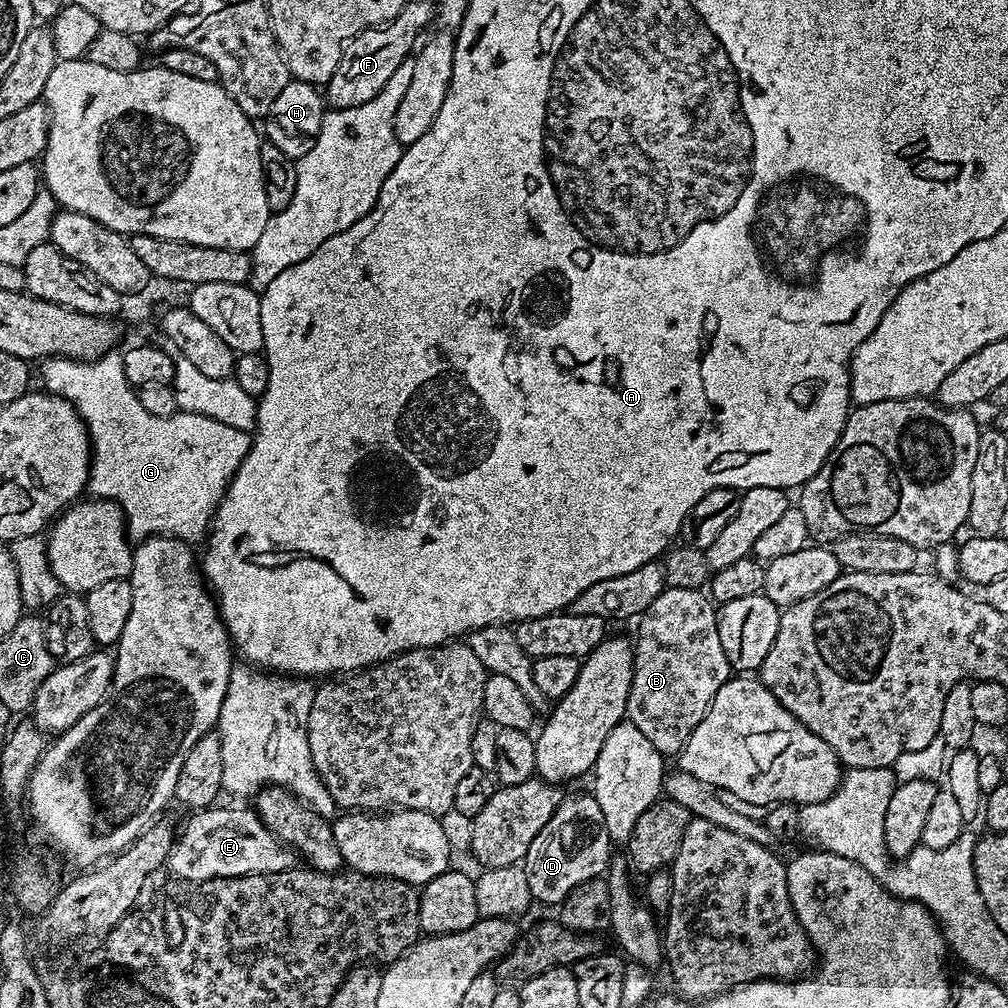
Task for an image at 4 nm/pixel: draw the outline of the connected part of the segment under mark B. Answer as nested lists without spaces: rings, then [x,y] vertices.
[[[665,587],[664,592],[658,594],[658,598],[654,598],[654,602],[650,602],[650,606],[640,615],[638,623],[635,625],[635,627],[637,626],[637,637],[635,636],[634,651],[632,653],[632,681],[630,682],[630,698],[628,699],[626,720],[633,723],[638,730],[642,730],[643,737],[654,746],[654,749],[660,751],[665,758],[671,758],[671,756],[672,758],[679,757],[680,752],[690,738],[690,734],[694,734],[698,722],[702,722],[702,718],[707,714],[714,694],[718,694],[718,690],[722,690],[722,686],[733,675],[734,669],[728,665],[726,650],[722,650],[722,638],[718,638],[717,615],[717,605],[703,591]]]

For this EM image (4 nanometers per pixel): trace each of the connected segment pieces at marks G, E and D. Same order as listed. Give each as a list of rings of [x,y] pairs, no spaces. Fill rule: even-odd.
[[[113,350],[106,356],[97,356],[89,360],[84,358],[48,358],[42,364],[42,367],[44,367],[45,384],[43,384],[43,387],[51,395],[60,396],[63,400],[71,402],[76,407],[76,413],[83,418],[85,424],[88,426],[88,434],[92,441],[92,466],[88,474],[87,491],[93,497],[101,500],[115,500],[119,504],[120,509],[124,512],[126,530],[129,537],[136,542],[143,542],[149,536],[175,536],[177,540],[183,540],[185,542],[203,541],[210,531],[212,518],[216,515],[216,507],[222,502],[222,498],[226,494],[226,490],[230,486],[234,474],[242,466],[242,462],[250,450],[253,437],[252,431],[256,427],[257,397],[246,394],[246,390],[242,390],[242,386],[238,386],[236,380],[231,378],[226,380],[222,378],[206,378],[206,374],[202,374],[202,370],[197,370],[194,362],[190,362],[190,358],[182,355],[177,355],[175,362],[174,378],[172,379],[171,386],[174,390],[174,398],[178,398],[180,411],[166,418],[160,418],[155,414],[150,414],[142,406],[137,389],[129,384],[126,378],[124,358],[119,351]]]
[[[213,806],[189,815],[192,817],[188,825],[179,829],[166,865],[167,871],[172,871],[176,880],[202,882],[214,878],[285,872],[297,863],[297,853],[281,844],[255,811],[220,807]]]
[[[569,795],[560,803],[558,810],[554,810],[554,818],[550,818],[550,822],[538,830],[538,838],[530,842],[530,850],[526,850],[524,855],[522,867],[533,901],[541,900],[544,904],[558,906],[570,894],[570,890],[574,890],[574,886],[603,877],[609,871],[608,851],[613,848],[602,809],[594,796]]]

